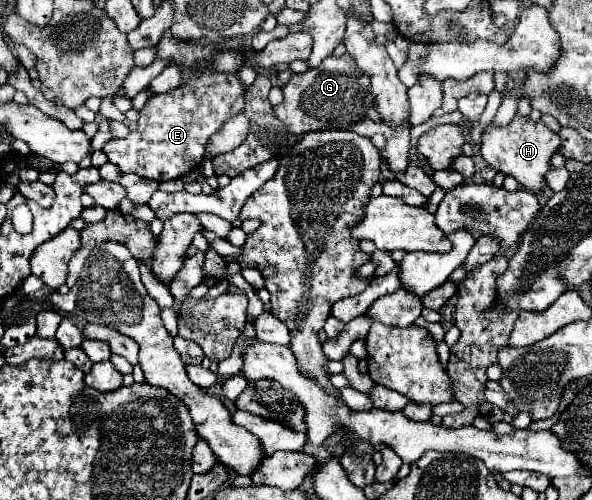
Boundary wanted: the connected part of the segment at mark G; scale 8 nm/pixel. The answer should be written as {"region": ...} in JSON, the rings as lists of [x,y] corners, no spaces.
{"region":[[[345,53],[343,57],[329,57],[315,69],[293,75],[283,87],[283,101],[273,107],[273,115],[287,127],[293,135],[303,135],[309,131],[325,129],[327,123],[337,121],[337,125],[347,127],[349,123],[361,119],[373,107],[373,97],[369,93],[369,79],[355,61]]]}

